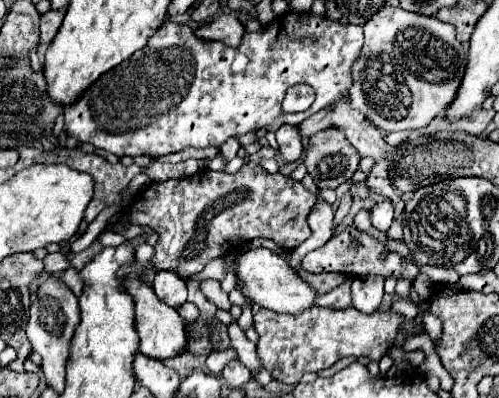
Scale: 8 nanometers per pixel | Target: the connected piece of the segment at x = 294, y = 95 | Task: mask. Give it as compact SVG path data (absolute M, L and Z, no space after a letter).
M298 84L286 92L282 110L284 112L300 112L308 110L310 104L314 102L314 90L308 84Z

